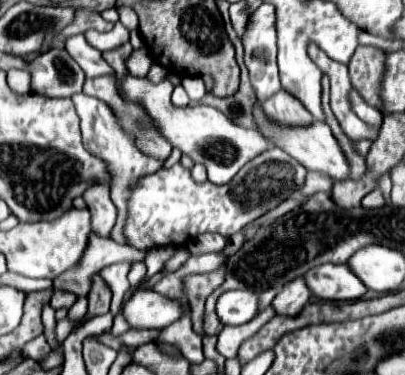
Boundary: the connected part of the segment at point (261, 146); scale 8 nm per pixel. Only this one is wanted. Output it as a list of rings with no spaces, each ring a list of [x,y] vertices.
[[[128,76],[124,80],[126,96],[132,102],[144,104],[148,114],[158,124],[160,132],[170,140],[170,144],[174,148],[180,148],[182,154],[192,156],[194,162],[206,164],[210,182],[228,184],[248,160],[252,160],[254,156],[258,156],[260,152],[270,148],[268,140],[258,130],[248,130],[248,128],[236,126],[224,114],[220,114],[220,110],[216,110],[212,106],[202,106],[202,104],[184,106],[184,108],[172,106],[172,102],[170,102],[172,90],[174,90],[174,86],[168,76],[164,76],[162,82],[158,82],[158,84],[152,84],[150,80],[136,78],[136,76]]]

